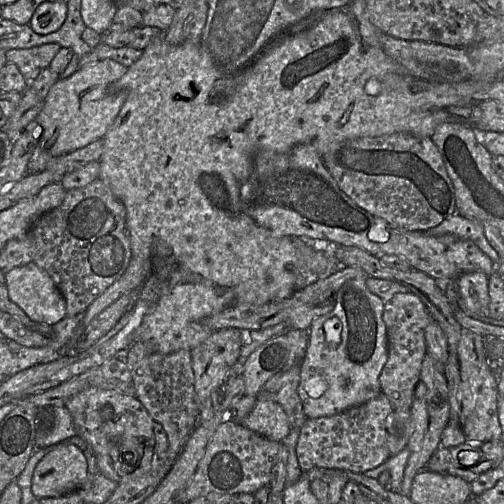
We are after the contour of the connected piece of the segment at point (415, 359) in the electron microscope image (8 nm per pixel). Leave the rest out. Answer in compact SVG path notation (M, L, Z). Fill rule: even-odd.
M412 292L397 293L384 302L383 321L386 326L388 359L380 374L382 392L394 409L410 411L415 387L420 379L422 362L427 354L425 328L433 320L423 302Z

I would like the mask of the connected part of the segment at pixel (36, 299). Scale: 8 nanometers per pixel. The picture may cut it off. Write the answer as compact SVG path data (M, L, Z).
M34 264L5 274L9 298L36 323L54 325L66 317L66 301L53 279Z

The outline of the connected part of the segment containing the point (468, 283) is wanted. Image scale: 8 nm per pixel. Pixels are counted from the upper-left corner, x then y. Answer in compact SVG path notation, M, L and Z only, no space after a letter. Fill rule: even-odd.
M467 272L461 274L458 278L458 288L469 311L489 316L489 276L483 272Z

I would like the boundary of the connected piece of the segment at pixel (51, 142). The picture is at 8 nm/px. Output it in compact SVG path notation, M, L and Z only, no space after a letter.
M103 59L78 68L68 78L58 79L36 116L36 121L43 128L39 147L53 157L59 157L102 139L127 98L126 91L115 92L111 84L120 79L127 69L112 59Z

